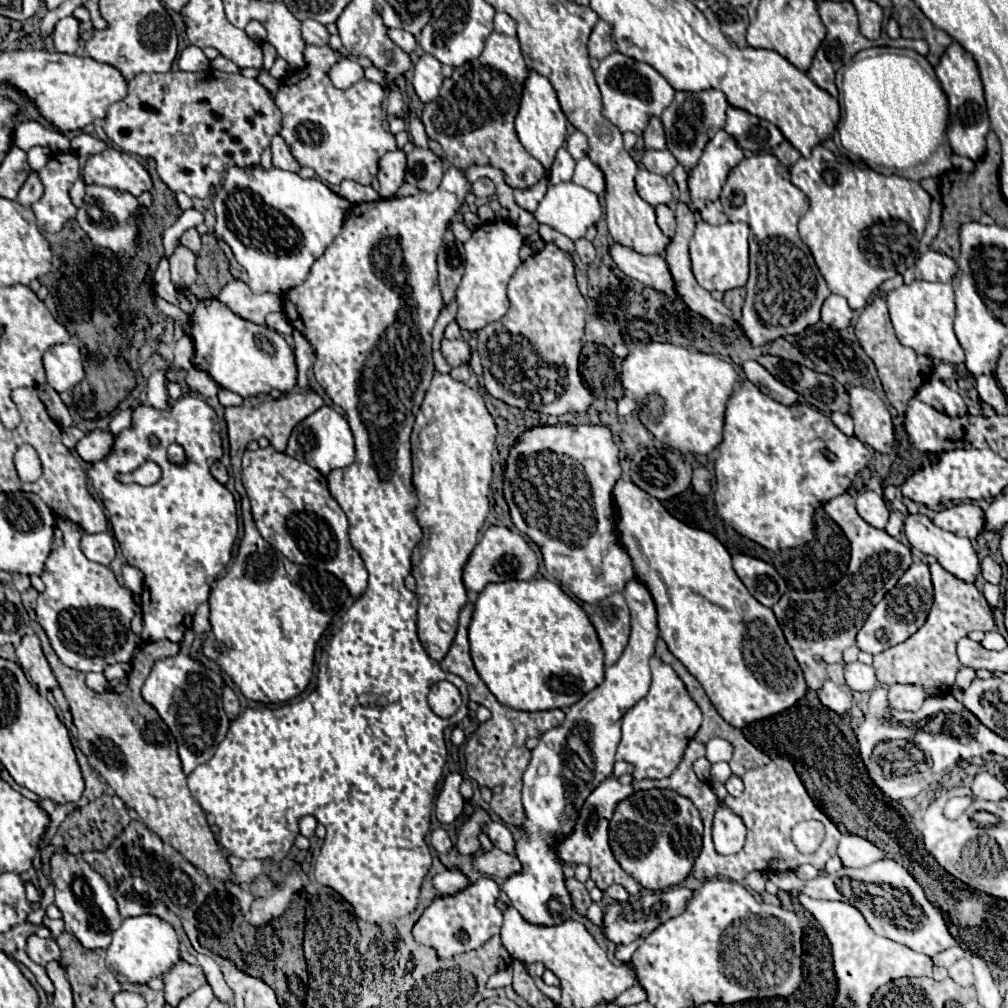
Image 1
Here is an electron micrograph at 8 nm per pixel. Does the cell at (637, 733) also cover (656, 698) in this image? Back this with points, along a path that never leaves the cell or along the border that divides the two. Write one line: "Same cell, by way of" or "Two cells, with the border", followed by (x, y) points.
Same cell, by way of (648, 713)

